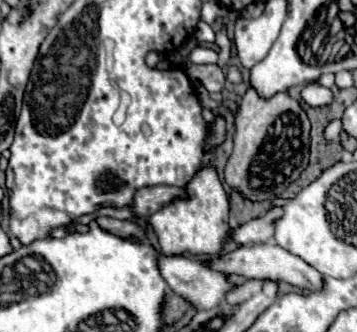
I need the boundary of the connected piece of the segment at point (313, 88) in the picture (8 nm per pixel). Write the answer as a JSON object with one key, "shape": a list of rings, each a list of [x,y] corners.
{"shape":[[[307,84],[301,90],[301,98],[309,106],[327,106],[333,100],[333,94],[331,94],[329,88],[323,88],[323,86],[317,86],[317,84]]]}

